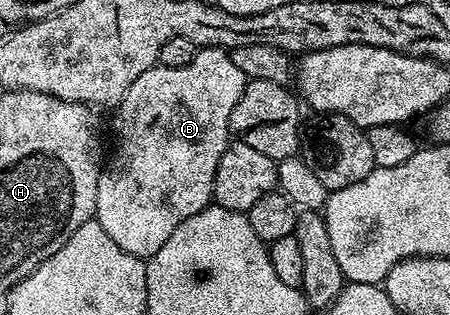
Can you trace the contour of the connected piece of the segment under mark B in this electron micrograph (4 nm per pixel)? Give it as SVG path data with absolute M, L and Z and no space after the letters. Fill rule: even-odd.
M159 65L145 71L129 87L115 113L115 154L102 166L97 183L94 220L105 227L105 235L134 257L149 259L169 240L169 235L213 201L217 163L232 140L231 112L239 93L171 93L171 73L177 67Z

